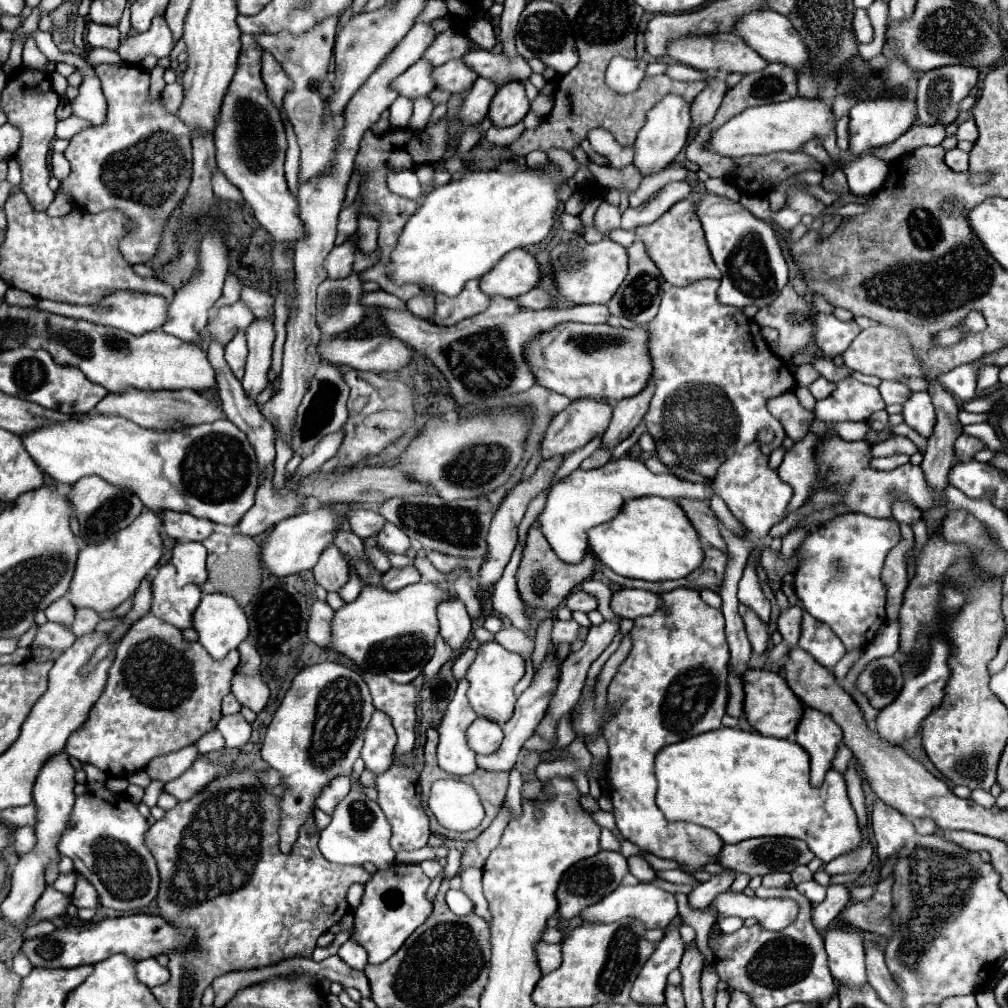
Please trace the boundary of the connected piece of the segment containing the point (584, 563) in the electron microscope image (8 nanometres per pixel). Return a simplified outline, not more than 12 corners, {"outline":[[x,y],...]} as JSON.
{"outline":[[540,524],[528,530],[516,584],[536,616],[548,618],[572,588],[592,576],[584,552],[568,564],[552,552]]}

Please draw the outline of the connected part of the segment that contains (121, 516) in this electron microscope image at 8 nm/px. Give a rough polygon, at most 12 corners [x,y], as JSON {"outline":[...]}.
{"outline":[[86,476],[68,492],[80,546],[132,524],[144,504]]}

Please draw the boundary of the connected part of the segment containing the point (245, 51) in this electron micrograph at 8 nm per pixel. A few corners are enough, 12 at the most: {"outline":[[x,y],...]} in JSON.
{"outline":[[242,34],[216,162],[276,242],[304,238],[286,134]]}

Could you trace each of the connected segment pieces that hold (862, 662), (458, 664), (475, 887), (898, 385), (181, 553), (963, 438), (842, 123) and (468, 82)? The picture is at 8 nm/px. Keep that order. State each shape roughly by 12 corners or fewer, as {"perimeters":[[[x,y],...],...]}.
{"perimeters":[[[898,620],[880,628],[866,654],[852,668],[864,666],[882,656],[894,656],[900,642]],[[464,650],[454,660],[452,674],[454,680],[466,676],[470,664],[476,656],[474,650]],[[462,868],[462,892],[472,900],[474,914],[490,920],[482,894],[482,870]],[[896,380],[878,386],[886,404],[904,404],[910,388]],[[178,542],[176,584],[204,584],[206,548]],[[960,434],[956,462],[968,462],[986,446],[974,436]],[[848,116],[836,124],[838,148],[848,150]],[[460,58],[432,70],[436,88],[470,90],[478,74]]]}

